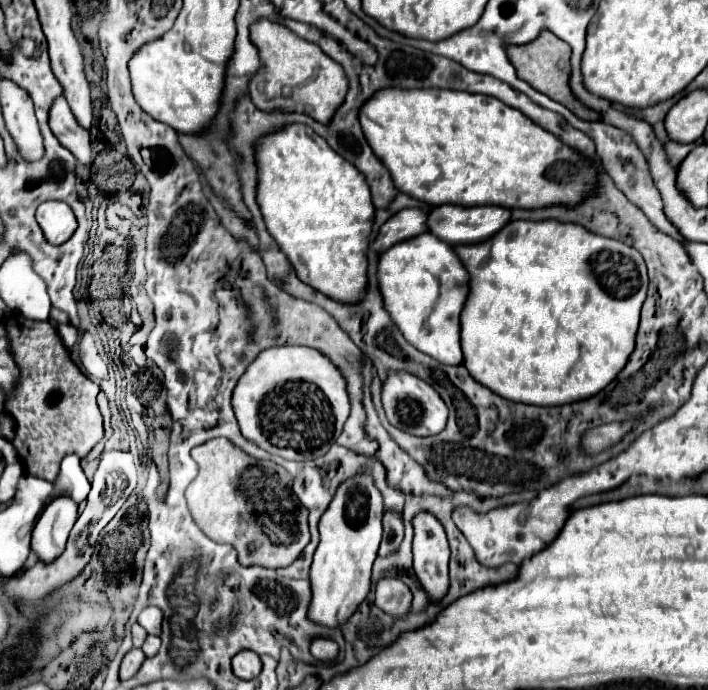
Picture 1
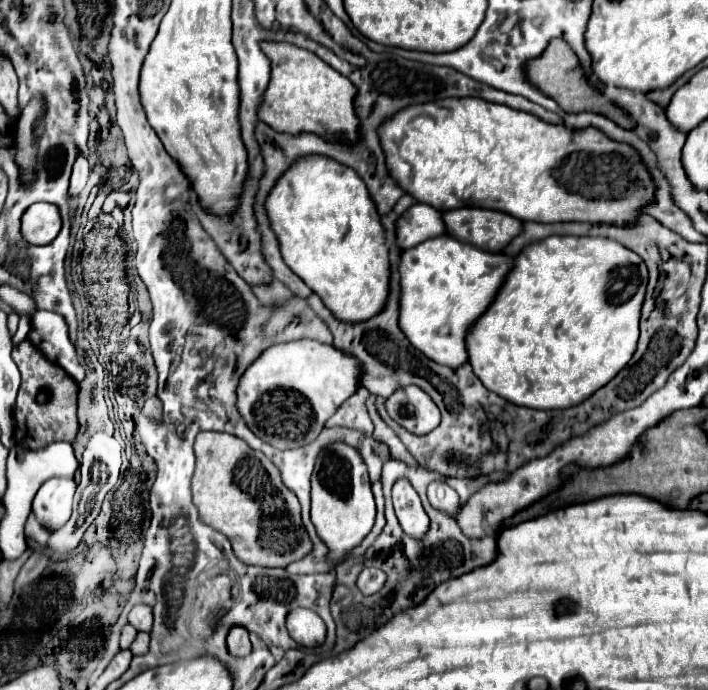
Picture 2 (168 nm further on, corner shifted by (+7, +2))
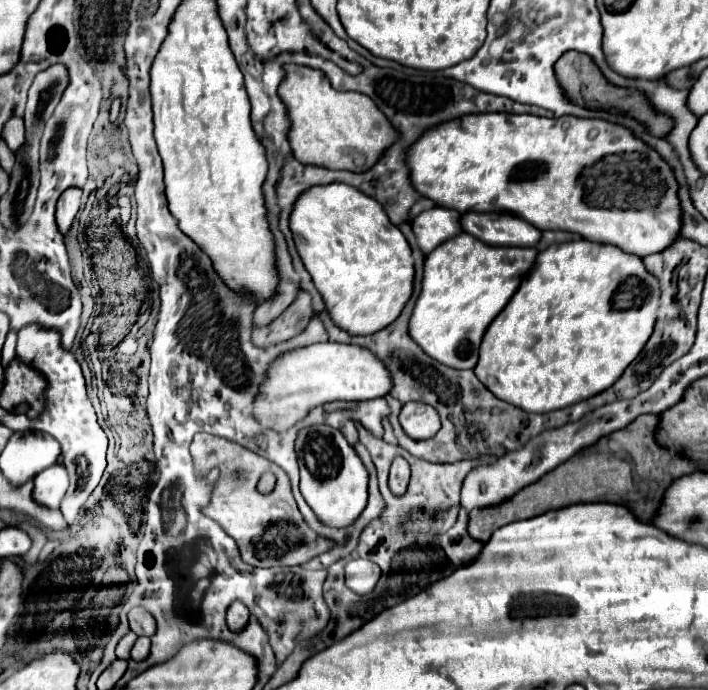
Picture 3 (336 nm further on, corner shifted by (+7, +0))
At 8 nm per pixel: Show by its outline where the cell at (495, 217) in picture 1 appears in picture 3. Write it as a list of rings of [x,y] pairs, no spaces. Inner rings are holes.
[[[465,213],[461,215],[465,233],[493,247],[533,247],[541,231],[511,213]]]

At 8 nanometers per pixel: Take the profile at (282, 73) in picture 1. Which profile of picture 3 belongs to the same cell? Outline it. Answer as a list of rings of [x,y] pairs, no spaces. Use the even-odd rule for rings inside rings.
[[[287,63],[283,69],[287,75],[279,85],[279,97],[287,107],[291,123],[287,139],[293,155],[303,163],[359,173],[373,167],[381,153],[397,141],[397,133],[391,129],[391,123],[367,95],[333,89],[327,75],[319,69],[297,63]]]

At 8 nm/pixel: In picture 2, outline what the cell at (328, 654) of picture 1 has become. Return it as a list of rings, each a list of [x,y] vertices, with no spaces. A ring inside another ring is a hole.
[[[293,609],[287,617],[289,635],[305,647],[315,647],[325,641],[325,623],[311,609]]]

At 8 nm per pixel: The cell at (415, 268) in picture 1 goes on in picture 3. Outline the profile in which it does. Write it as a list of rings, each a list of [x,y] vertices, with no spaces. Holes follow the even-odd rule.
[[[469,233],[441,243],[425,257],[423,289],[409,319],[411,339],[447,367],[473,369],[487,325],[517,291],[535,255],[533,249],[489,247]]]

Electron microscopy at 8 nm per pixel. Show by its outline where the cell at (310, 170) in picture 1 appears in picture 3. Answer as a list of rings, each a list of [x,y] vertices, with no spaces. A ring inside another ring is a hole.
[[[345,183],[313,185],[293,205],[289,229],[295,249],[337,327],[351,335],[369,335],[401,313],[413,289],[411,247],[389,221],[381,203]]]

